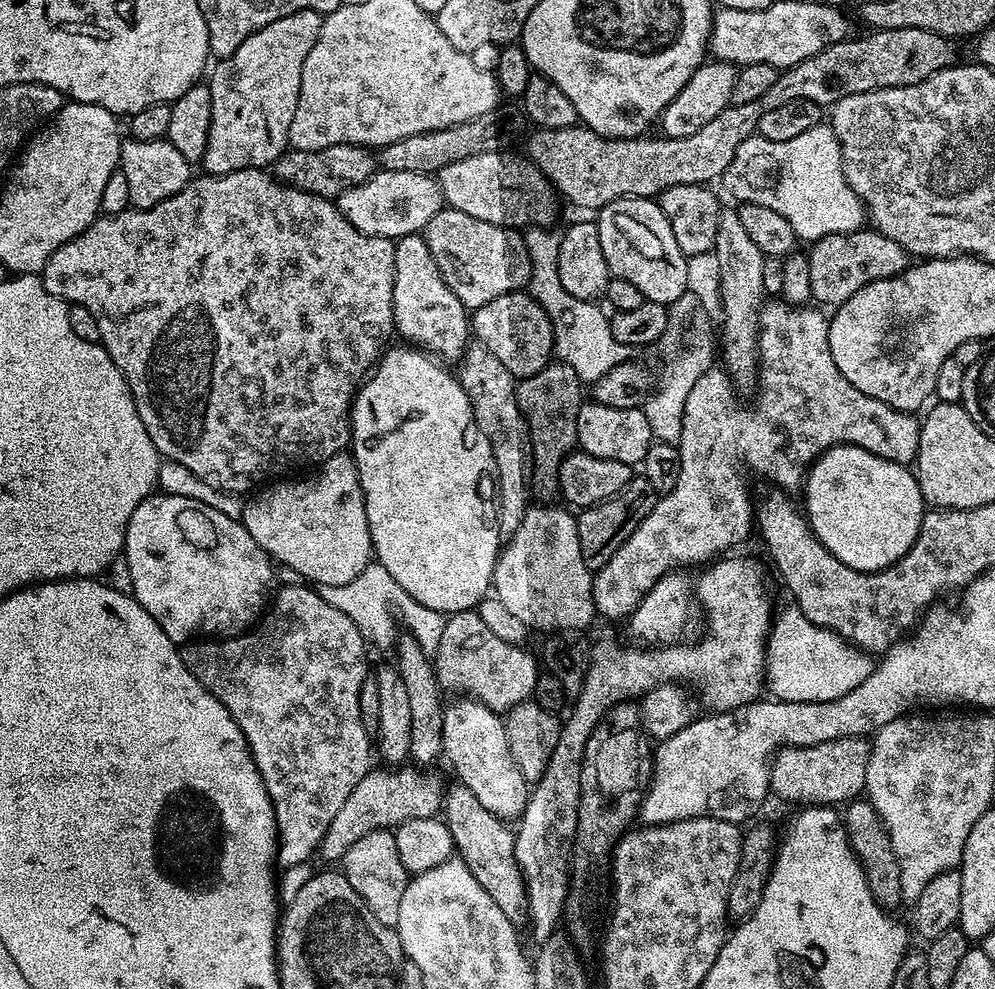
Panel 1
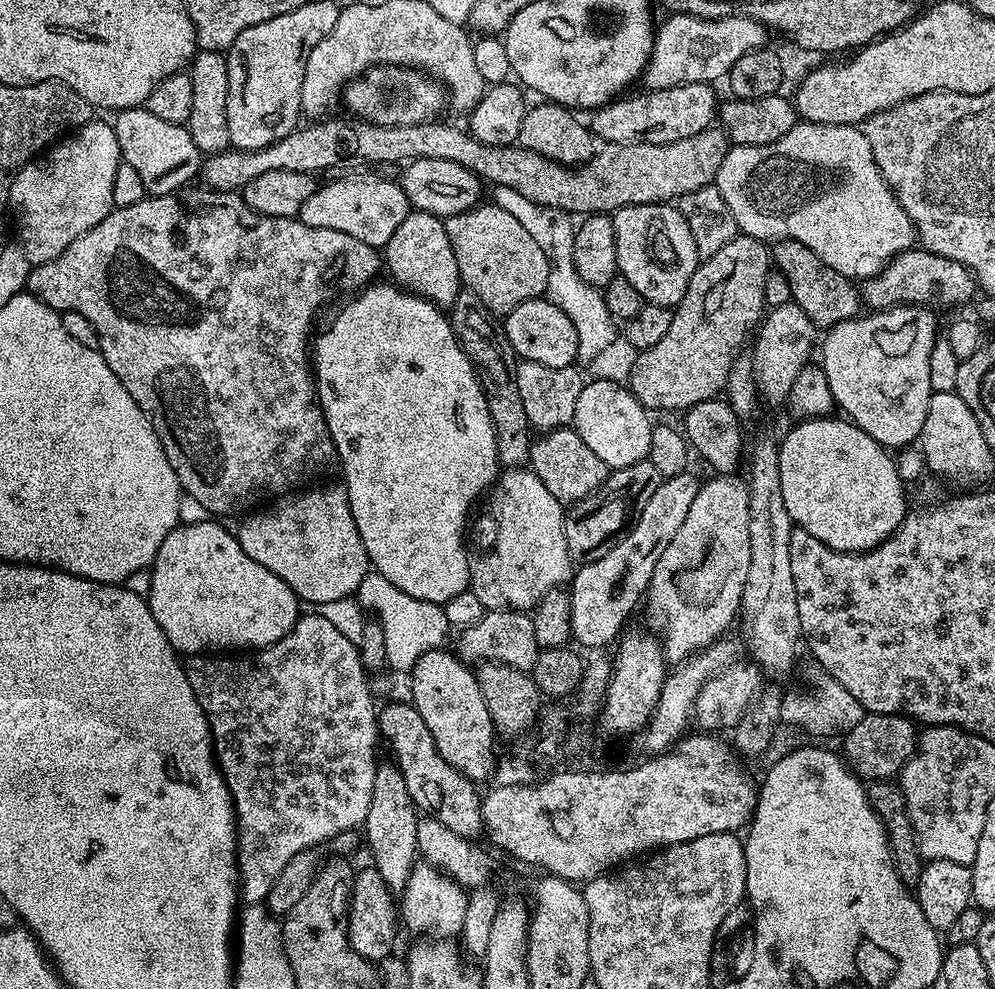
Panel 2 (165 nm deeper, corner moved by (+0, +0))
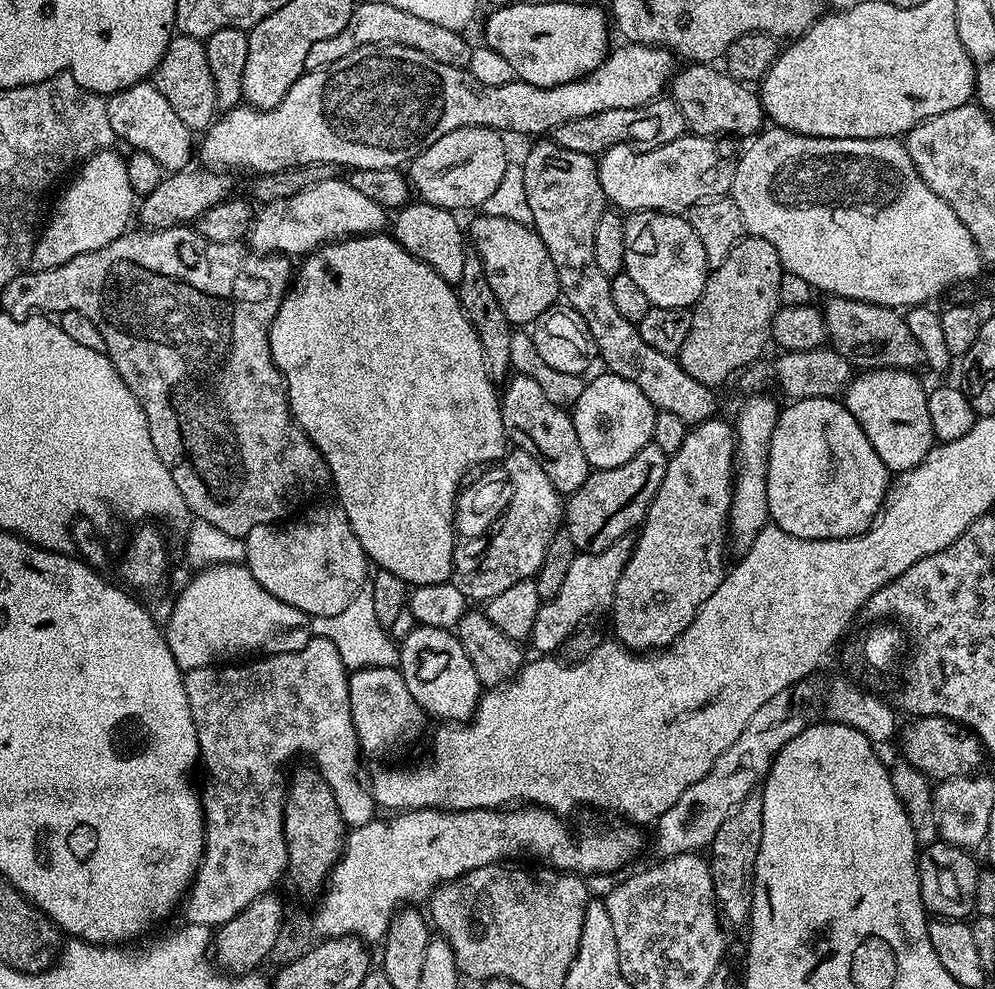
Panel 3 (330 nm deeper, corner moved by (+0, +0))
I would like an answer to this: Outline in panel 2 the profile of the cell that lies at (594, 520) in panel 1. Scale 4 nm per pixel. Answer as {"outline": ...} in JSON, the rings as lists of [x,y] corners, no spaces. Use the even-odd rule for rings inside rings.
{"outline":[[[647,460],[634,462],[634,466],[609,471],[604,485],[586,498],[571,505],[564,514],[566,546],[577,565],[589,564],[606,554],[624,537],[632,521],[640,515],[642,506],[650,502],[654,490],[658,490],[662,477],[658,469]]]}

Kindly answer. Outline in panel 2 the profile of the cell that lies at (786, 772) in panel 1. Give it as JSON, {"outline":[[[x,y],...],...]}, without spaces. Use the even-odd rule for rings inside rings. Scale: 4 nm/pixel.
{"outline":[[[869,712],[850,731],[843,733],[842,755],[849,768],[865,782],[895,777],[918,747],[917,721],[895,712]]]}

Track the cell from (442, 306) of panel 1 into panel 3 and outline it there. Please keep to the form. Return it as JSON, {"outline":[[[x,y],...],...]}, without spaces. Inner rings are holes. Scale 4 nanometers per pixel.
{"outline":[[[409,202],[395,213],[390,224],[392,239],[397,240],[410,254],[414,254],[414,258],[426,262],[426,266],[430,266],[434,274],[438,274],[446,283],[453,286],[459,285],[462,270],[466,267],[466,254],[469,251],[466,247],[465,229],[462,224],[460,228],[456,216],[455,211],[447,208],[423,202]]]}

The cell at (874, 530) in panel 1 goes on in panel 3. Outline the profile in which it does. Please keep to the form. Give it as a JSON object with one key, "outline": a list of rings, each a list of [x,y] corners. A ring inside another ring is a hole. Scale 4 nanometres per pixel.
{"outline":[[[830,396],[826,398],[806,398],[805,400],[793,400],[787,406],[789,408],[785,407],[776,418],[774,434],[768,451],[766,494],[768,495],[768,514],[771,523],[777,524],[782,530],[786,530],[786,534],[794,534],[794,538],[802,538],[803,540],[841,540],[851,536],[860,536],[867,532],[876,523],[880,509],[884,506],[884,495],[888,493],[890,483],[888,468],[882,462],[882,458],[878,458],[874,446],[870,446],[870,438],[866,438],[862,426],[854,418],[854,414],[850,414],[848,407],[839,399]]]}

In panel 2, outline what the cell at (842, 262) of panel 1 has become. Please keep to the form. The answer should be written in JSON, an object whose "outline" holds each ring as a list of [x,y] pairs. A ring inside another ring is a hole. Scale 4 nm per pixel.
{"outline":[[[913,246],[900,252],[876,276],[871,276],[859,285],[860,299],[869,309],[883,310],[899,308],[902,304],[918,304],[921,306],[937,306],[948,308],[951,304],[964,304],[975,292],[978,292],[976,277],[962,262],[954,262],[950,258],[942,258],[933,252],[927,252],[922,246]]]}

